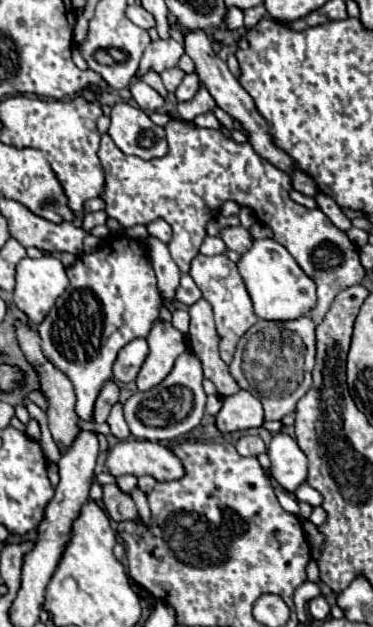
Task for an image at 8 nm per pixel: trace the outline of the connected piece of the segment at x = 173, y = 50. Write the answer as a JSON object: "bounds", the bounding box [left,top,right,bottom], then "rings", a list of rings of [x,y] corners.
{"bounds":[138,38,184,76],"rings":[[[174,38],[150,42],[144,56],[142,56],[142,60],[140,60],[138,76],[146,74],[148,70],[156,70],[160,74],[166,68],[176,66],[182,54],[184,54],[184,46],[180,42],[176,42]]]}

